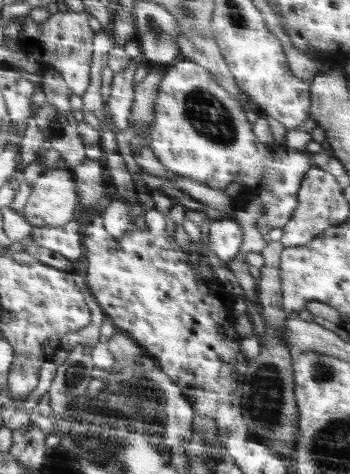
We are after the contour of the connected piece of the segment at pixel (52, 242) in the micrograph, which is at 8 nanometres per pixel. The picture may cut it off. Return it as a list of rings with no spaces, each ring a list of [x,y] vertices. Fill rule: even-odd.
[[[69,222],[69,226],[63,226],[63,230],[57,227],[33,227],[30,235],[31,240],[36,245],[53,250],[53,252],[63,252],[67,260],[77,260],[83,250],[81,250],[81,236],[77,236],[79,228],[77,222]]]

